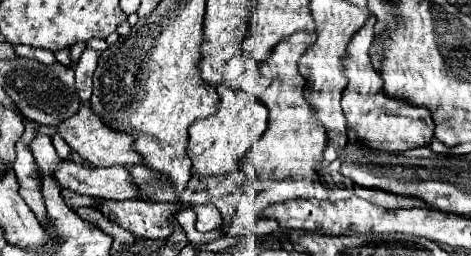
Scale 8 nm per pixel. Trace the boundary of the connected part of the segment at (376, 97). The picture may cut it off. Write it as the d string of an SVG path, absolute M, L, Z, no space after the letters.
M368 18L366 24L354 34L354 38L346 48L348 58L344 66L346 66L348 86L342 92L342 112L346 116L348 126L348 144L360 144L366 146L368 150L380 150L388 154L428 146L434 136L434 124L430 112L384 96L382 78L370 66L370 56L368 56L368 48L372 44L372 30L374 30L374 18Z

